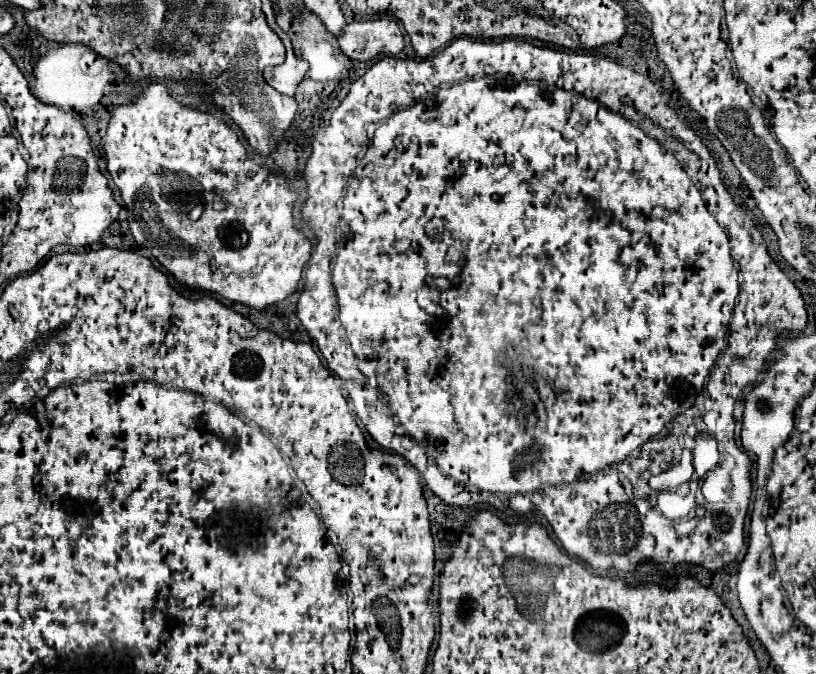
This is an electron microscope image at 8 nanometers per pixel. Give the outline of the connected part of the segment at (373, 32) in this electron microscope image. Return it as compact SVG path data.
M380 18L368 22L352 22L338 38L340 50L360 62L378 60L382 56L396 56L404 48L402 30L394 20Z

